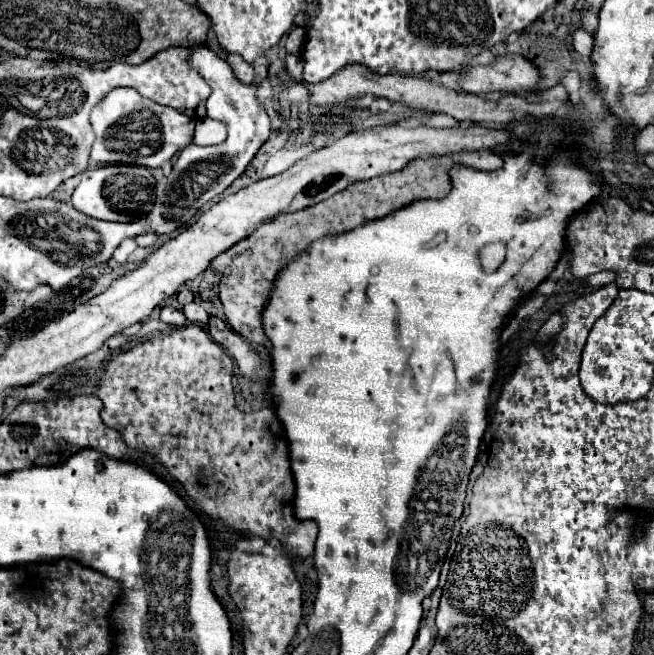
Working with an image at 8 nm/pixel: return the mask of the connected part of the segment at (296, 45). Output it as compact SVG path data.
M294 27L286 39L286 51L292 55L300 55L302 53L302 45L306 39L306 29L302 27Z

